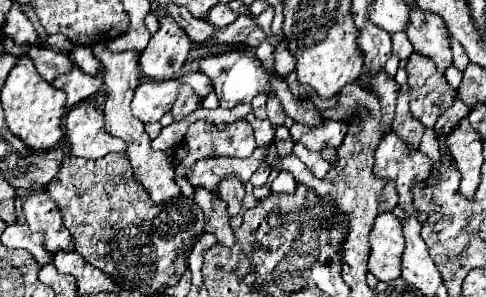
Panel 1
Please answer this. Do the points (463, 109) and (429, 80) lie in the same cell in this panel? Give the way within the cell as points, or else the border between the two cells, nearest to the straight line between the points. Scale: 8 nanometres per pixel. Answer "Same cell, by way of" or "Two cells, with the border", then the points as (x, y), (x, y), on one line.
Two cells, with the border (434, 128), (435, 124), (437, 123), (437, 120), (452, 106), (456, 93)

